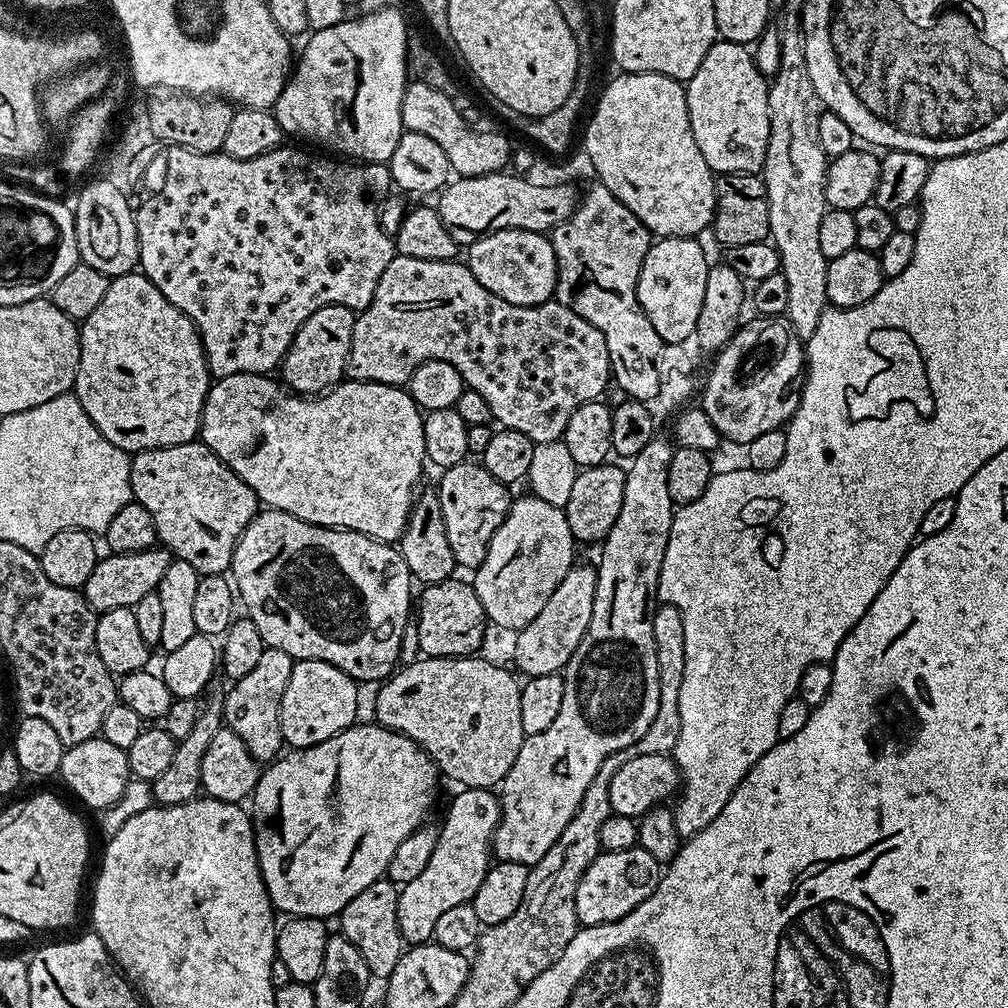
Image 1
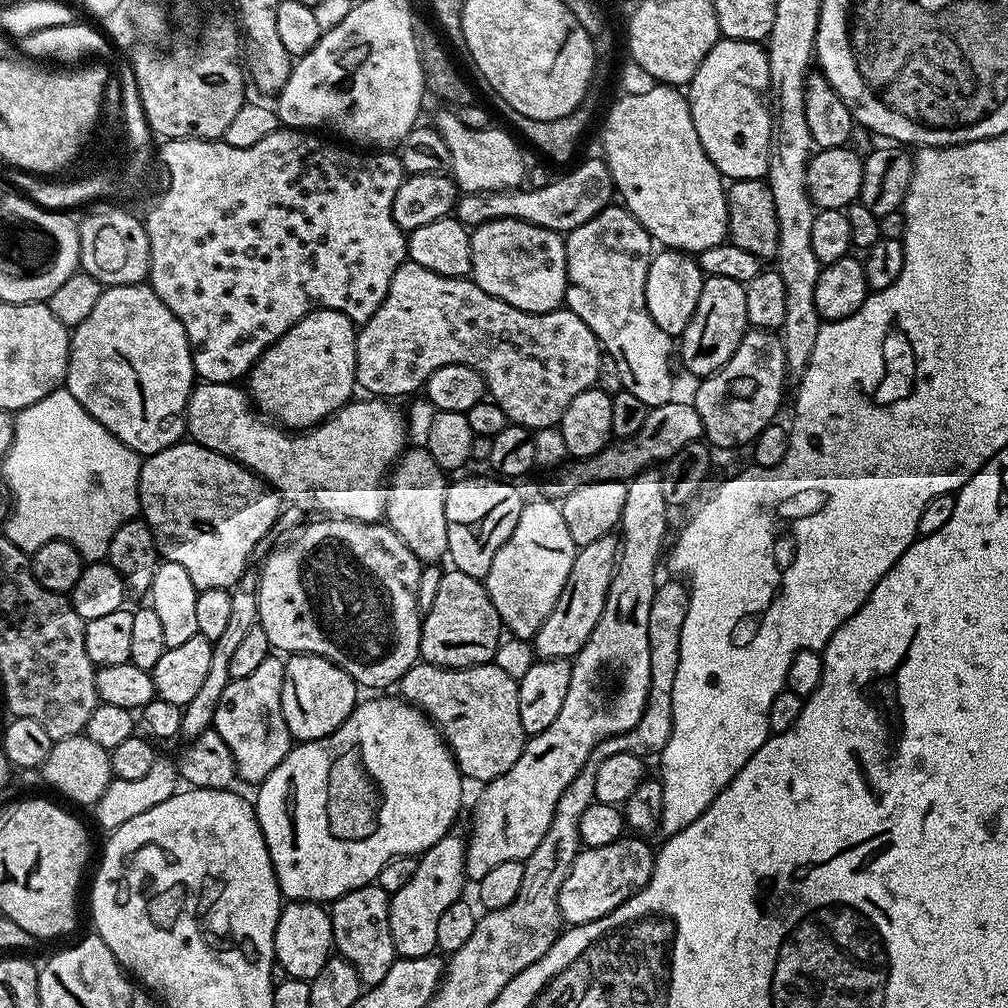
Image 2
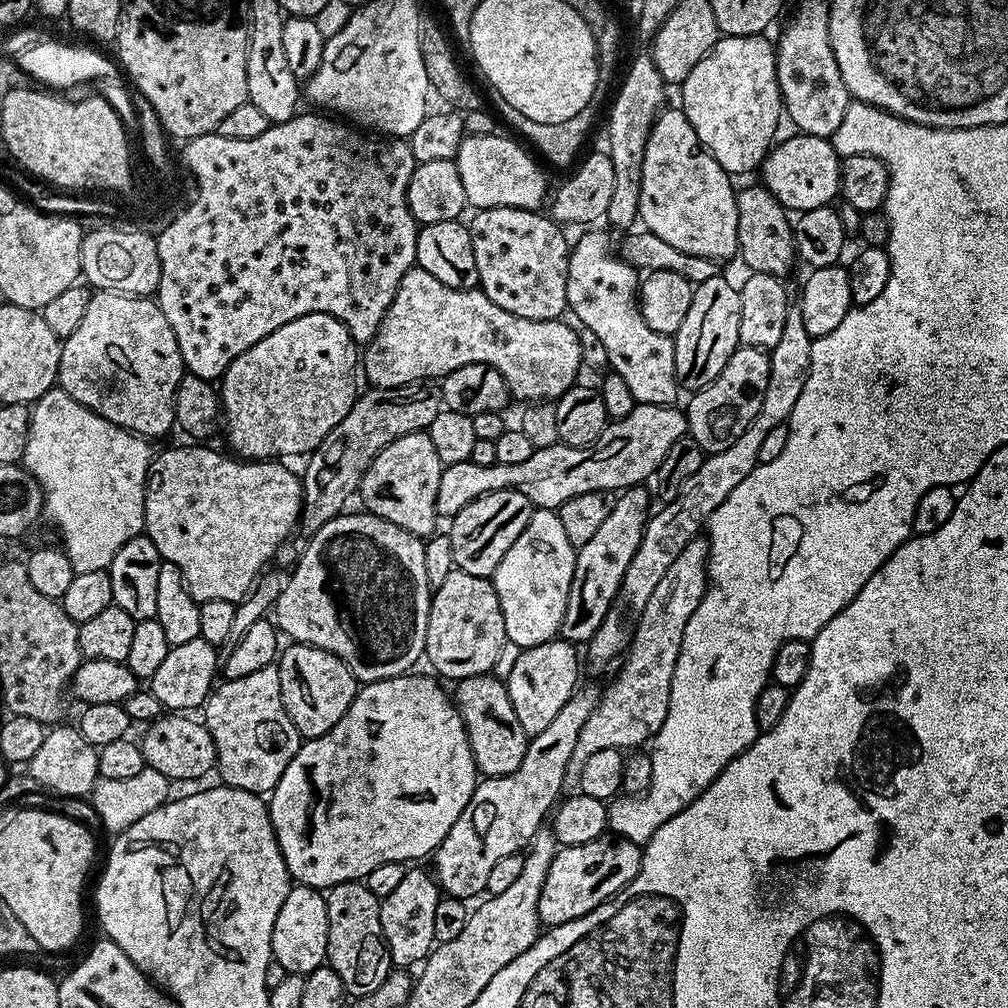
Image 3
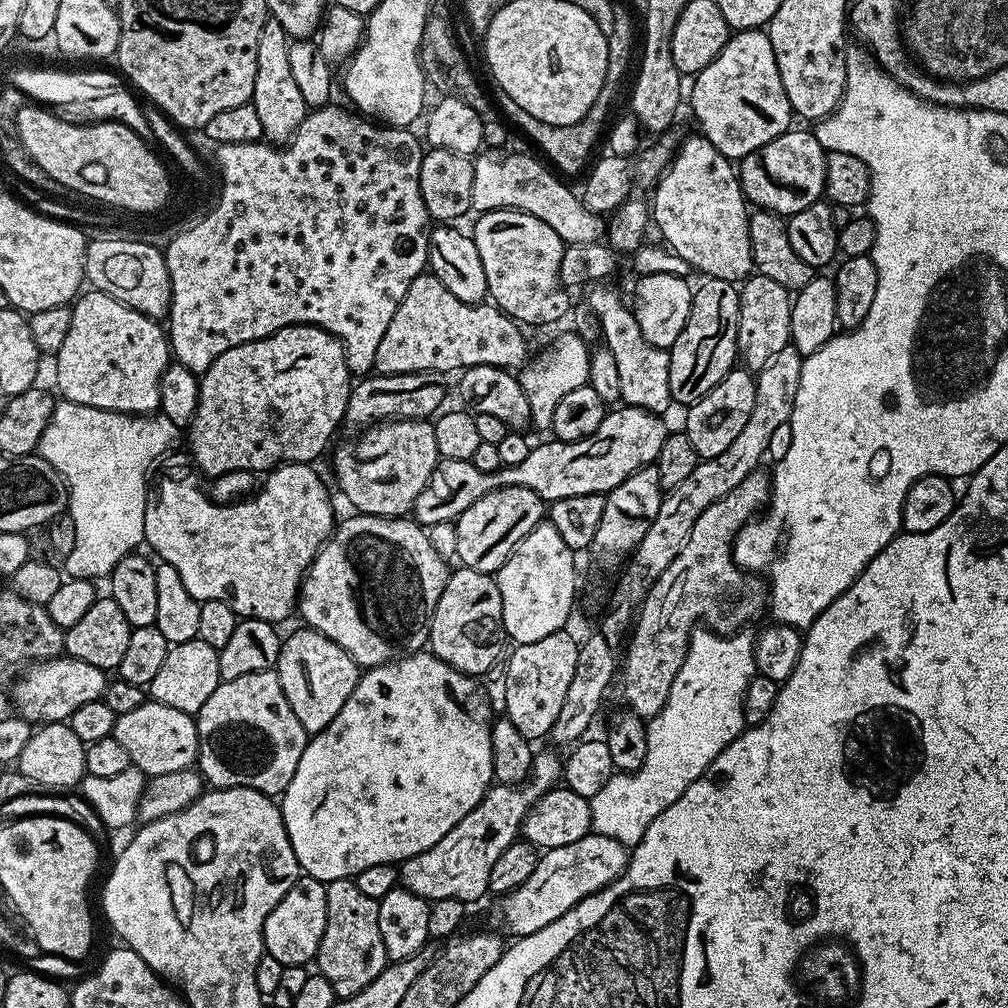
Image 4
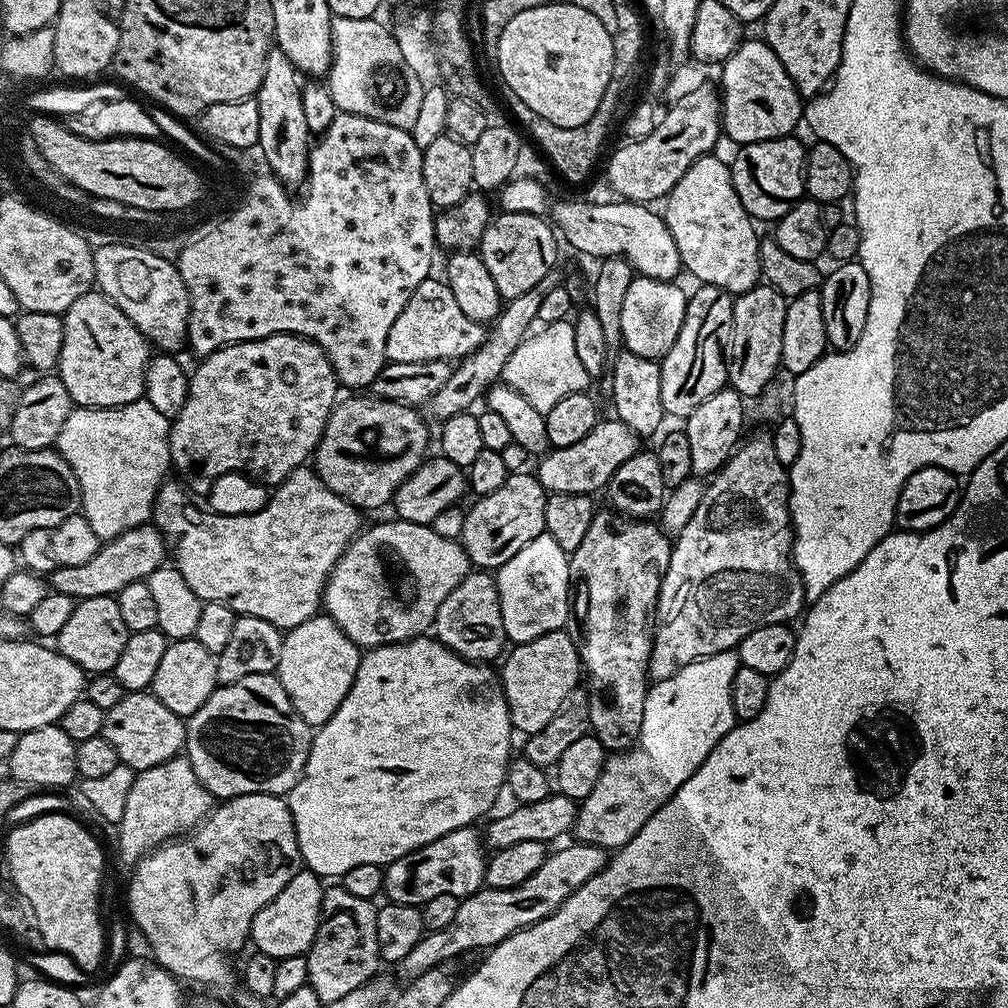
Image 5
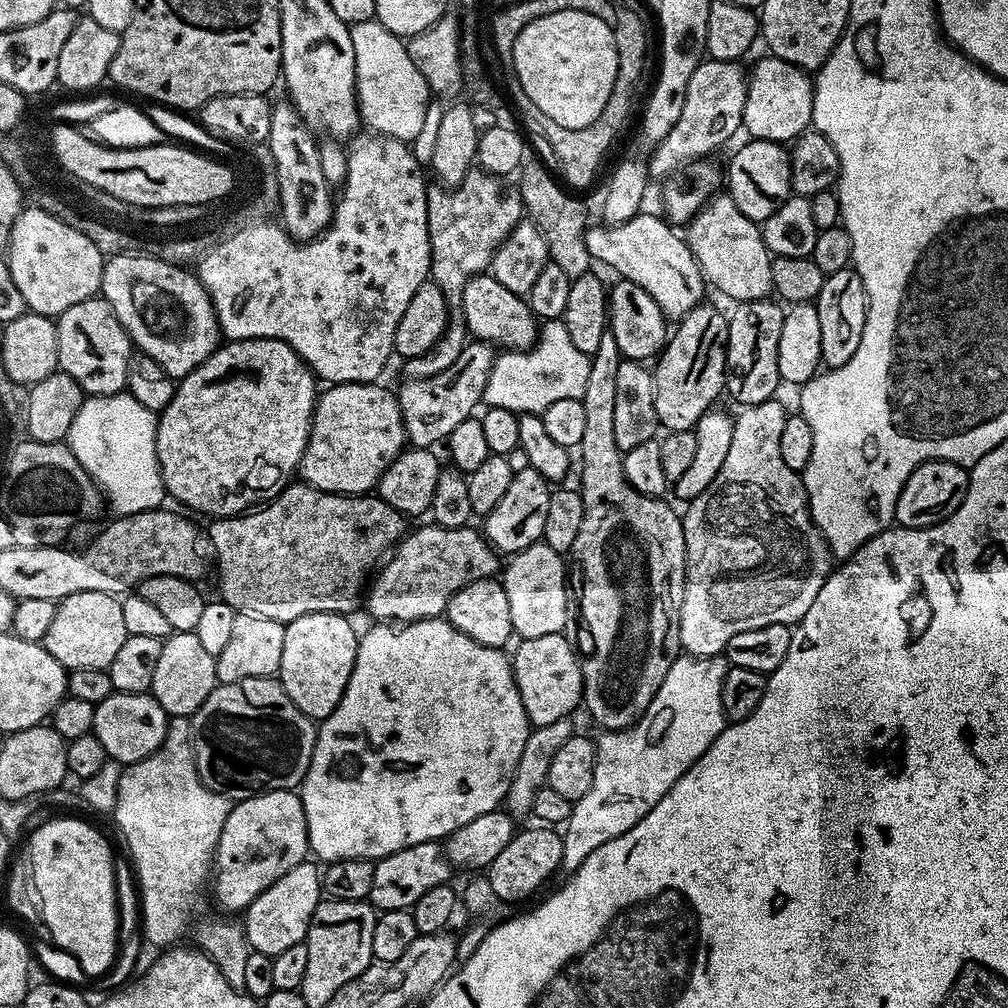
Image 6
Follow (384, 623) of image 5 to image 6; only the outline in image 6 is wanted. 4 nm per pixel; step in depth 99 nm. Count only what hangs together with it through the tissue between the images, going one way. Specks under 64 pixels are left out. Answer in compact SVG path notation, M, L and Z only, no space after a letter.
M472 526L431 527L409 531L379 565L374 579L366 588L366 608L368 604L373 621L409 624L415 620L443 617L448 599L462 590L462 586L493 579L501 571L501 557L477 529L475 532Z

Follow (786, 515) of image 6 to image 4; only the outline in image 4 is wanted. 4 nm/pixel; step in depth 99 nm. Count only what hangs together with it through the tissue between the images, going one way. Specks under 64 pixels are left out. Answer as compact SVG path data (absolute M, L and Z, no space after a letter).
M757 470L742 478L742 482L734 486L734 490L702 510L698 522L694 522L694 530L690 530L690 538L686 538L682 550L678 550L678 558L674 558L674 562L666 566L658 582L654 582L647 598L639 605L638 615L627 637L626 651L618 668L618 688L620 684L620 696L624 699L623 707L627 711L641 718L651 718L660 713L662 706L666 706L670 686L674 686L674 678L688 653L688 640L692 637L692 630L701 622L713 632L735 634L748 626L744 624L750 623L755 616L760 616L763 612L765 615L770 604L769 589L759 575L746 572L735 564L732 560L732 542L740 529L769 503L771 494L772 481L767 471L764 473L764 470Z

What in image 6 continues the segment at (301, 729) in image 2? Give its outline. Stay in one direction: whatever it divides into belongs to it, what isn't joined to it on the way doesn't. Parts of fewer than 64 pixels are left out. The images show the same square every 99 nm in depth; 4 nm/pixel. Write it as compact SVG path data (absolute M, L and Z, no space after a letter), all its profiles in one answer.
M315 612L306 614L302 618L294 618L284 625L288 640L282 642L282 662L278 679L286 690L290 702L294 702L294 706L298 706L300 713L313 722L323 722L332 713L350 682L350 674L354 670L356 661L358 632L352 629L352 624L348 620L351 619L339 612Z

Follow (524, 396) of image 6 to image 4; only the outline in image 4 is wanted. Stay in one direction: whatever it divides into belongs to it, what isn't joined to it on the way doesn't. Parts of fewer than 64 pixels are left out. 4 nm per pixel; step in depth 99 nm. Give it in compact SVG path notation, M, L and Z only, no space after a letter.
M565 330L545 352L540 352L531 357L519 369L518 379L522 390L526 394L526 402L530 402L530 424L534 429L551 429L554 409L558 402L570 394L570 390L578 390L588 382L590 374L590 346L582 342L582 338L571 330Z

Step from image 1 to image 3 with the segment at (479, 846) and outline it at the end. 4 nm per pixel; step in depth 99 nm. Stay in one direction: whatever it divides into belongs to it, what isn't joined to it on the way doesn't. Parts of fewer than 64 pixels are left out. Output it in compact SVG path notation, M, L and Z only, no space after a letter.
M420 866L407 869L397 888L380 902L382 934L388 947L393 965L400 970L408 970L428 959L428 953L436 944L434 938L434 910L442 899L442 889L436 883L431 871L423 872Z

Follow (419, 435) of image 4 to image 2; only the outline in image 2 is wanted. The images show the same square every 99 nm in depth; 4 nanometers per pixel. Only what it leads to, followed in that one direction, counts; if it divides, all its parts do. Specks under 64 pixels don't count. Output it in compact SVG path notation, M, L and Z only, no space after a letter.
M409 447L391 469L383 489L384 520L389 528L410 546L412 553L424 564L443 561L448 555L446 534L446 490L449 481L444 480L445 469L434 462L427 447Z

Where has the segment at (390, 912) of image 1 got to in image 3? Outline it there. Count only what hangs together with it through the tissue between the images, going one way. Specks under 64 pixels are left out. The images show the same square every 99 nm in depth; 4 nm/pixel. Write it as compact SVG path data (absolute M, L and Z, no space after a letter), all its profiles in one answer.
M359 880L342 882L327 889L326 899L330 922L327 967L342 978L342 986L349 997L374 994L394 968L382 934L381 900L370 894L368 887Z

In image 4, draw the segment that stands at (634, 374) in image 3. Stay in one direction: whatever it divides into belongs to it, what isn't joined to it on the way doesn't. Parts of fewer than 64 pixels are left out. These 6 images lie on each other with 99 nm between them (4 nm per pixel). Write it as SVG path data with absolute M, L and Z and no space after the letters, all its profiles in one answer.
M592 286L587 289L586 303L588 311L600 318L603 347L614 354L614 363L618 366L618 386L620 400L629 408L641 408L647 412L664 414L674 401L670 394L670 358L663 348L654 346L642 338L638 322L631 307L612 288Z

